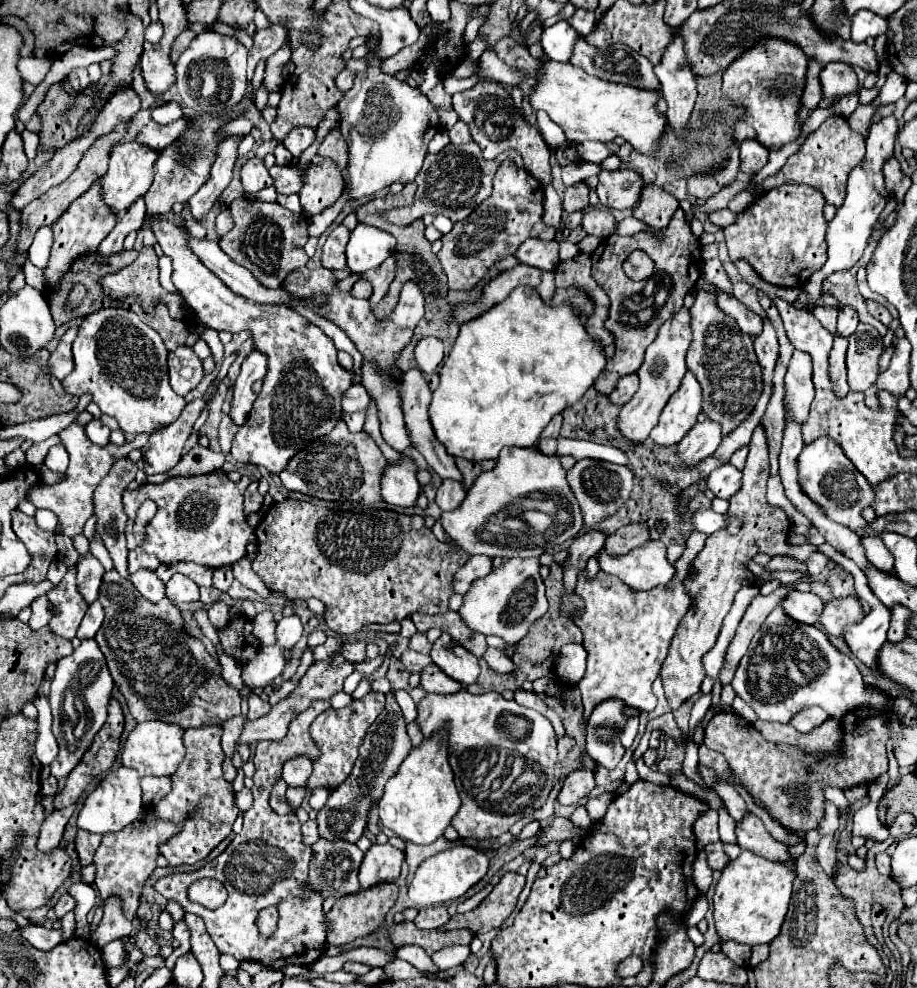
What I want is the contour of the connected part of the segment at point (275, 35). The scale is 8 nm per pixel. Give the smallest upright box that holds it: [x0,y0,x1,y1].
[246,25,286,99]

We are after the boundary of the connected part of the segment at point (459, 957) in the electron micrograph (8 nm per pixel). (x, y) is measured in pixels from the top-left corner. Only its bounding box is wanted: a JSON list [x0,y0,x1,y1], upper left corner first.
[432,945,470,969]

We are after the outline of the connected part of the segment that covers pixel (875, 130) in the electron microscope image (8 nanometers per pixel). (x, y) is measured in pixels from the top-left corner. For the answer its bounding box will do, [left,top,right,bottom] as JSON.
[804,115,898,305]

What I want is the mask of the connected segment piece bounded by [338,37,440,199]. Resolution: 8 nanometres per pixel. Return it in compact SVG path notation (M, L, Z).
M376 37L368 39L368 71L356 75L354 87L346 91L346 97L338 103L342 115L340 131L348 143L350 179L344 185L344 189L350 189L348 199L372 197L396 181L402 185L414 181L426 157L428 143L440 129L438 113L426 95L422 95L418 89L412 89L408 83L400 83L392 75L384 75L380 71L380 59L372 55L376 41Z

